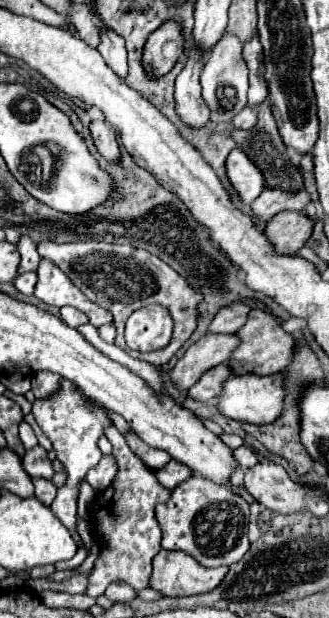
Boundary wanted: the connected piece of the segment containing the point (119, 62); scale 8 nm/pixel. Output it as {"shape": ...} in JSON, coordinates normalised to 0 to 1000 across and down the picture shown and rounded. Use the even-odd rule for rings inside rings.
{"shape":[[[301,37],[301,53],[307,53],[307,70],[295,73],[295,83],[307,86],[319,102],[362,125],[386,125],[386,79],[380,79],[380,66],[356,53],[343,53],[337,47],[313,44],[307,37]]]}

